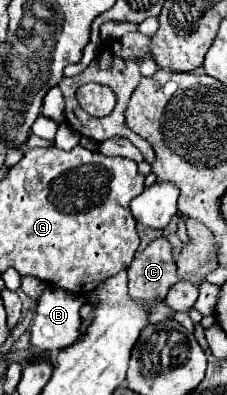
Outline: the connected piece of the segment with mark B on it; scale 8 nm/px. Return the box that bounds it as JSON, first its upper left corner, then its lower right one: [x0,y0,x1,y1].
[31,287,85,351]

